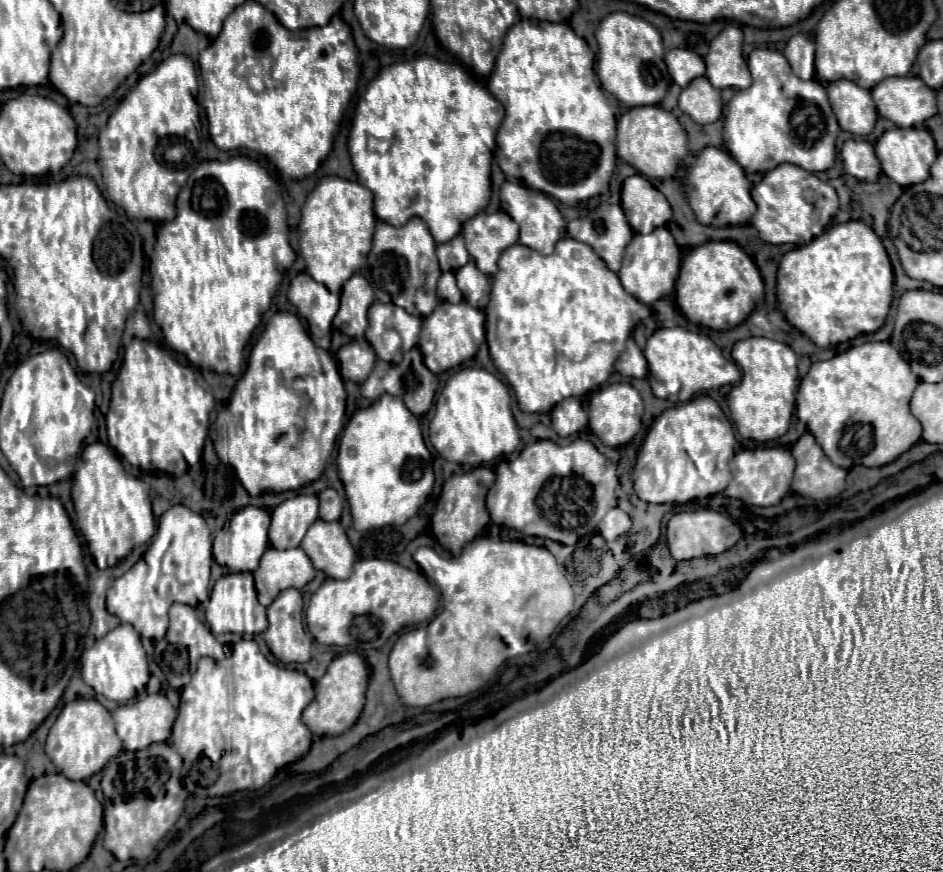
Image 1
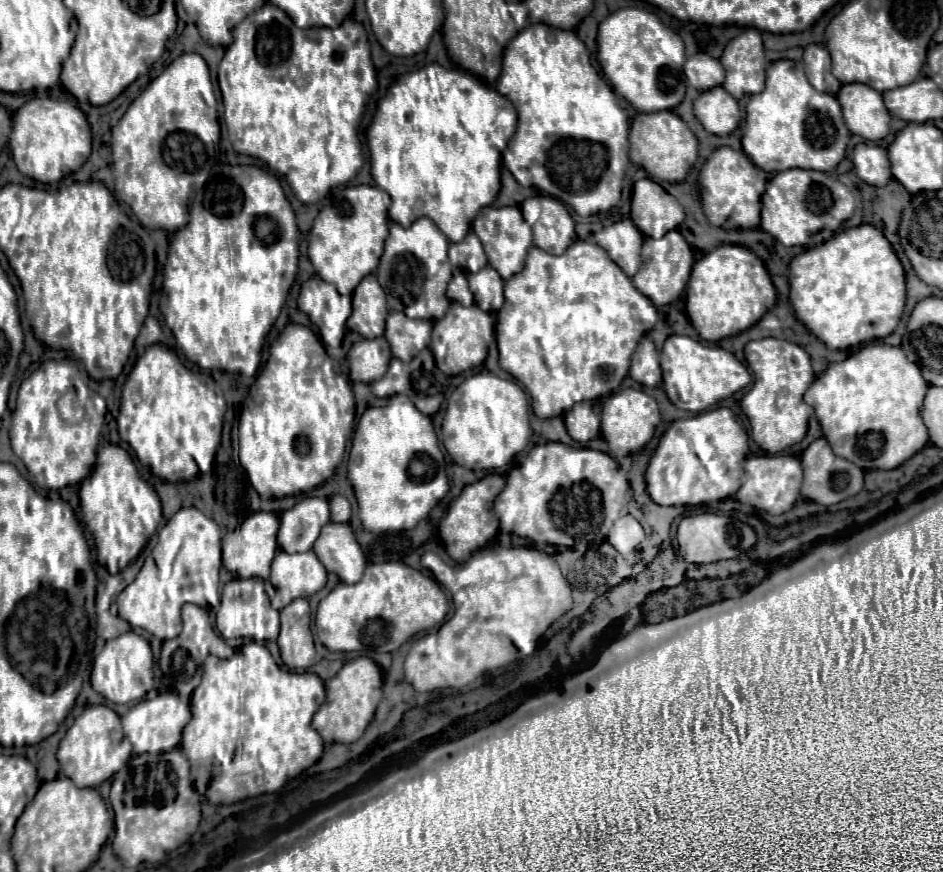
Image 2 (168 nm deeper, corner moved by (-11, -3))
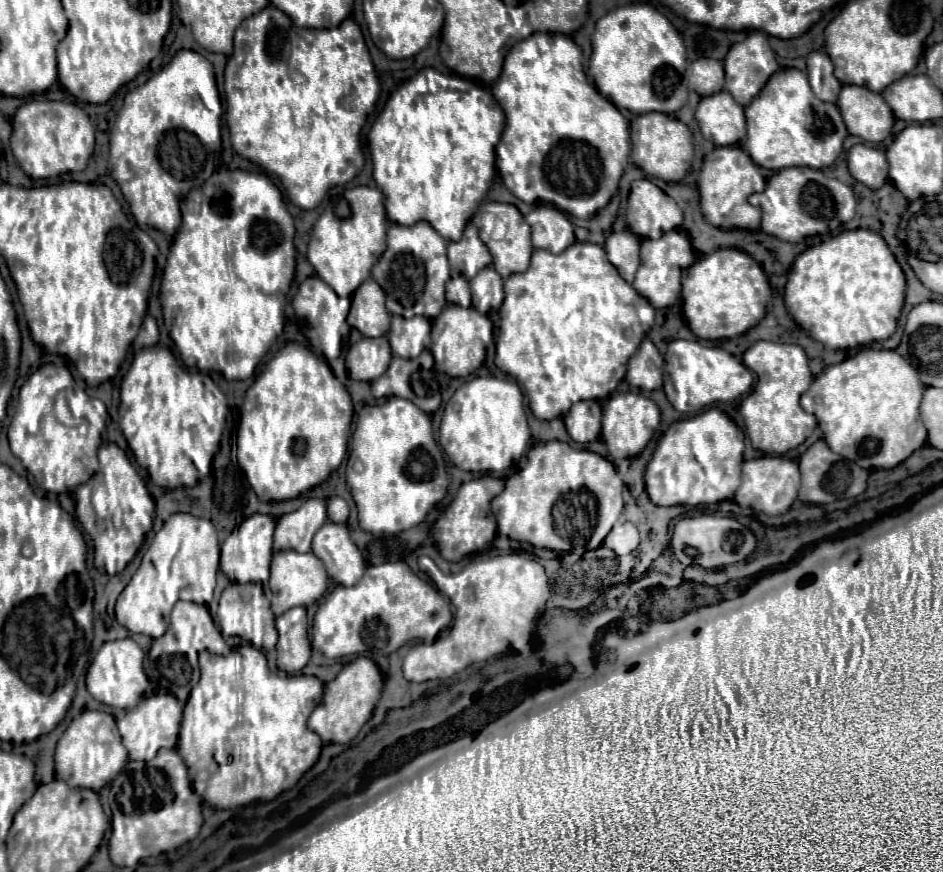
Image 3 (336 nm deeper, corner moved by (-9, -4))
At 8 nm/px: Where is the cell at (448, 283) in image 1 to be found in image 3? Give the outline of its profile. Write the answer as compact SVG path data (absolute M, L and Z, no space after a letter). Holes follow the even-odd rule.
M454 275L446 285L446 299L448 299L448 303L460 305L460 307L468 307L470 305L468 279L464 279L462 275Z

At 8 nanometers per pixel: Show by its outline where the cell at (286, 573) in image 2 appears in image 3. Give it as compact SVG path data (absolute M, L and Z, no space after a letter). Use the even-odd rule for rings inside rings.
M278 551L274 553L270 565L270 589L278 597L278 605L282 611L288 611L292 607L308 607L326 593L328 573L314 553Z

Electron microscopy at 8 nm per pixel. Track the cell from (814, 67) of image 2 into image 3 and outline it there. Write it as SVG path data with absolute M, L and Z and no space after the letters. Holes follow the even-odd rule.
M812 51L808 57L808 81L814 91L814 95L820 101L836 103L836 95L840 93L838 79L834 77L834 67L832 61L826 53L822 51Z

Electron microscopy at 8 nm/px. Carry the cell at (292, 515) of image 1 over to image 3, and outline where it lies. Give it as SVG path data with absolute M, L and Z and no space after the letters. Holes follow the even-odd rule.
M308 499L300 509L286 513L278 519L274 531L274 551L298 551L308 553L314 533L328 521L326 501Z

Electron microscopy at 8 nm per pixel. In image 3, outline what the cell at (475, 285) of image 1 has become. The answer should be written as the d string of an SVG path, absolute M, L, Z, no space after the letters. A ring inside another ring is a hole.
M486 267L484 271L480 271L470 281L470 291L472 291L472 307L478 309L480 313L494 311L504 301L502 277L496 273L494 267Z

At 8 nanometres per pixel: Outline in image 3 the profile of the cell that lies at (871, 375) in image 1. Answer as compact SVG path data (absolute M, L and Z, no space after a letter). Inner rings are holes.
M862 349L846 361L824 369L802 395L800 405L818 419L824 441L834 453L854 461L864 469L892 469L926 443L926 427L920 423L918 413L924 389L926 387L920 383L916 369L896 351Z

